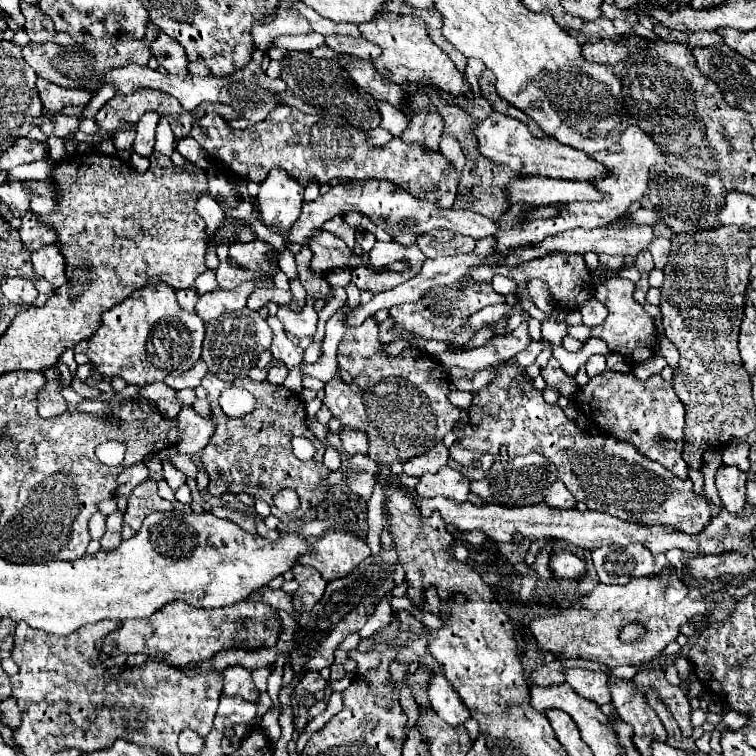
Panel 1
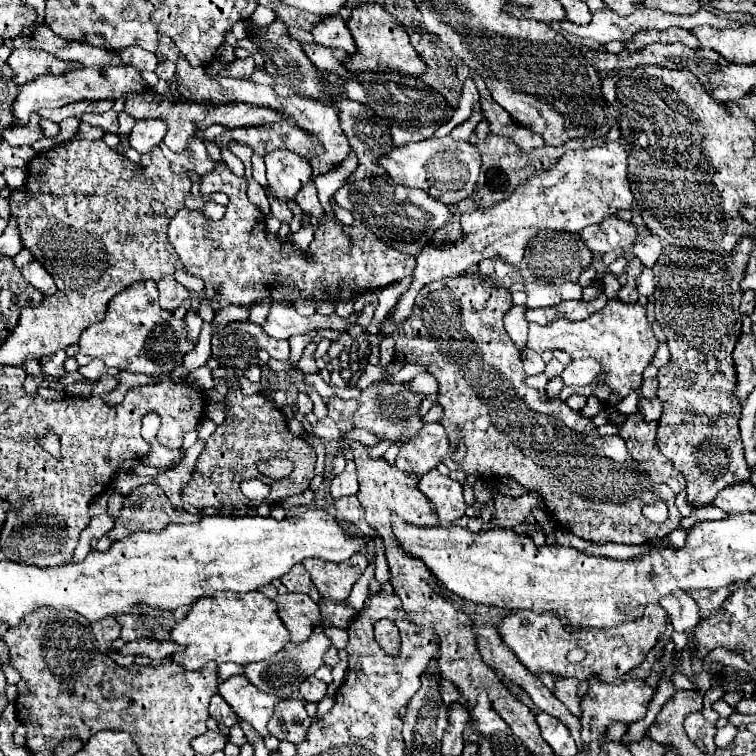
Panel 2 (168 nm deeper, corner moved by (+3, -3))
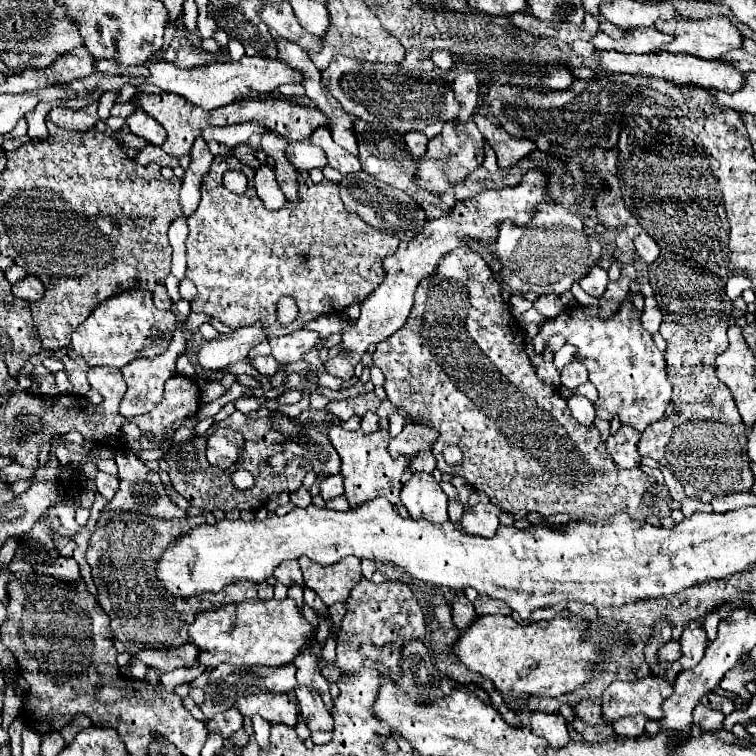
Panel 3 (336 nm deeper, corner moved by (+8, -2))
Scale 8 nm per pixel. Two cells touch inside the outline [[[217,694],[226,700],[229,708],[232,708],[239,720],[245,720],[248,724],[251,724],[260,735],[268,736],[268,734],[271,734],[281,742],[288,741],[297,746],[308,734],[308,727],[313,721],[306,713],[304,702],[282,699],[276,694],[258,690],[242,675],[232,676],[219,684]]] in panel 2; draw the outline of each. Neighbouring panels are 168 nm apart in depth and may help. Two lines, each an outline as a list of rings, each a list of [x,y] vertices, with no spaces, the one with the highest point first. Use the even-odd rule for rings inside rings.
[[[242,675],[232,676],[219,684],[217,694],[226,700],[239,720],[251,724],[260,735],[268,736],[268,721],[282,701],[280,696],[258,690]]]
[[[282,699],[268,721],[269,734],[281,742],[288,741],[296,746],[300,744],[308,734],[308,727],[313,721],[306,713],[304,704],[294,699]]]

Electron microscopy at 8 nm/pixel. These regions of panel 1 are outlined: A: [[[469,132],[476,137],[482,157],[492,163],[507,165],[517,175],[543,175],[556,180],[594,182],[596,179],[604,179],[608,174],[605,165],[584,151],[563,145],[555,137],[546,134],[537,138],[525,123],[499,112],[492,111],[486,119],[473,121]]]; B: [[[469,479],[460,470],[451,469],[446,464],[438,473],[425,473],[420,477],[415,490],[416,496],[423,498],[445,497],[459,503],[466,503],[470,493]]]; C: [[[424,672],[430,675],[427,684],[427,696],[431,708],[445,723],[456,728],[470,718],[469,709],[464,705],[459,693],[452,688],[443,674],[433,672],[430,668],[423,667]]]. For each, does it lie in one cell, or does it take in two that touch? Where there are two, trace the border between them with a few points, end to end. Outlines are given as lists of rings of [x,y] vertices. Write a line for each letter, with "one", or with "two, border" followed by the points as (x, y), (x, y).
A: one
B: one
C: one

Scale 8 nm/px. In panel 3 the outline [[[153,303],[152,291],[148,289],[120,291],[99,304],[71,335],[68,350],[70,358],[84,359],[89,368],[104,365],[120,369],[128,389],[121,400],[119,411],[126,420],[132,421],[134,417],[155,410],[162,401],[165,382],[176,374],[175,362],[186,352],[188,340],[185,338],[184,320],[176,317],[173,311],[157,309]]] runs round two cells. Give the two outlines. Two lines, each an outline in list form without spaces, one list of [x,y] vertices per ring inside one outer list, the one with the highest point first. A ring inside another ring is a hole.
[[[128,289],[106,299],[75,328],[68,356],[84,359],[89,368],[104,365],[122,369],[134,359],[162,355],[170,347],[179,318],[173,311],[157,309],[153,303],[148,289]]]
[[[179,319],[178,325],[173,332],[170,347],[165,353],[162,353],[162,355],[158,355],[158,357],[155,358],[134,359],[132,363],[127,364],[126,367],[120,369],[128,389],[121,400],[119,411],[126,420],[132,421],[134,417],[150,413],[155,410],[157,405],[159,405],[159,402],[162,401],[165,382],[176,374],[175,362],[180,355],[186,352],[186,342],[188,340],[185,338],[185,332],[184,320]]]

